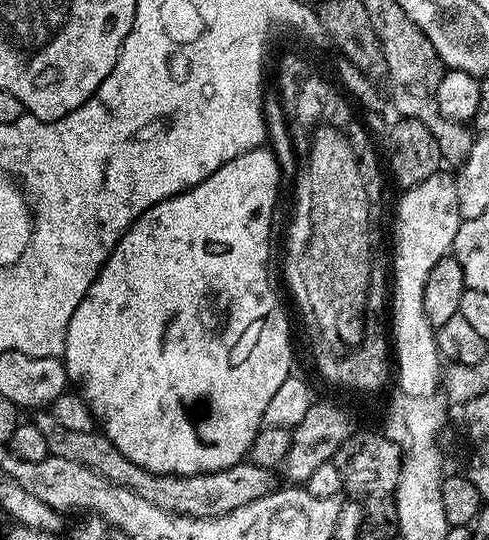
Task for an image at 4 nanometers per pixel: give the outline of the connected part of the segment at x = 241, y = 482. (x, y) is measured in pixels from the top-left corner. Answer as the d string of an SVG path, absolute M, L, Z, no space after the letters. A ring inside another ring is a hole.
M39 410L34 413L33 423L41 434L45 434L47 451L50 455L69 458L73 462L81 462L93 474L101 474L109 482L117 486L125 486L125 490L133 490L133 494L145 498L145 502L158 506L160 510L169 510L173 514L182 516L224 516L239 506L245 506L257 498L261 498L266 492L272 491L272 473L261 466L253 466L250 462L234 464L225 470L206 472L205 474L193 474L192 476L170 476L169 474L153 474L145 470L145 466L137 466L137 462L129 462L117 446L102 431L92 430L68 430L61 426L57 418L53 418L50 411Z

